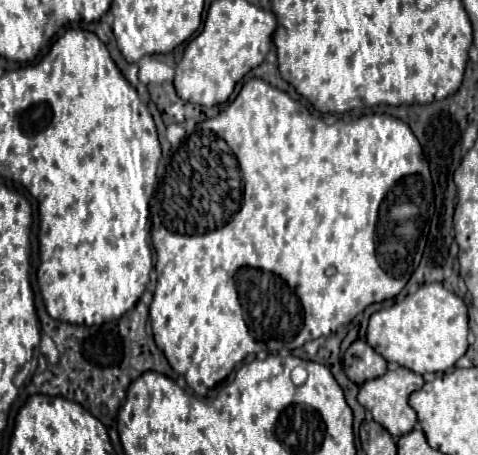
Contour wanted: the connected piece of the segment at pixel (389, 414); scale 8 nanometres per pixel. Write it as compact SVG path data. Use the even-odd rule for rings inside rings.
M397 366L397 368L387 370L383 376L365 382L365 384L361 386L361 390L359 390L357 400L359 400L359 404L361 404L365 410L371 412L371 416L373 416L375 422L379 422L381 426L385 426L385 428L389 430L389 434L391 434L393 438L401 438L401 436L409 434L409 432L415 428L415 424L417 424L417 414L415 414L415 410L409 406L409 396L411 396L415 390L421 390L423 384L425 384L425 382L423 382L423 378L421 378L419 374L415 374L415 372L407 370L407 368Z

